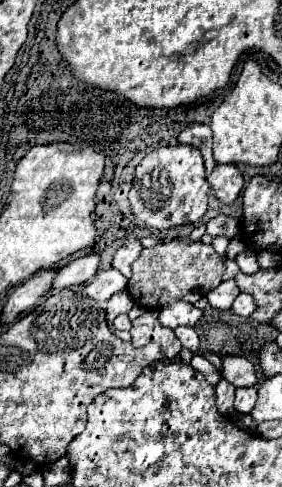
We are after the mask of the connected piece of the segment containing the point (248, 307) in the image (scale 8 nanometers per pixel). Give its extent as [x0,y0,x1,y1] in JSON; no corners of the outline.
[232,294,258,316]

